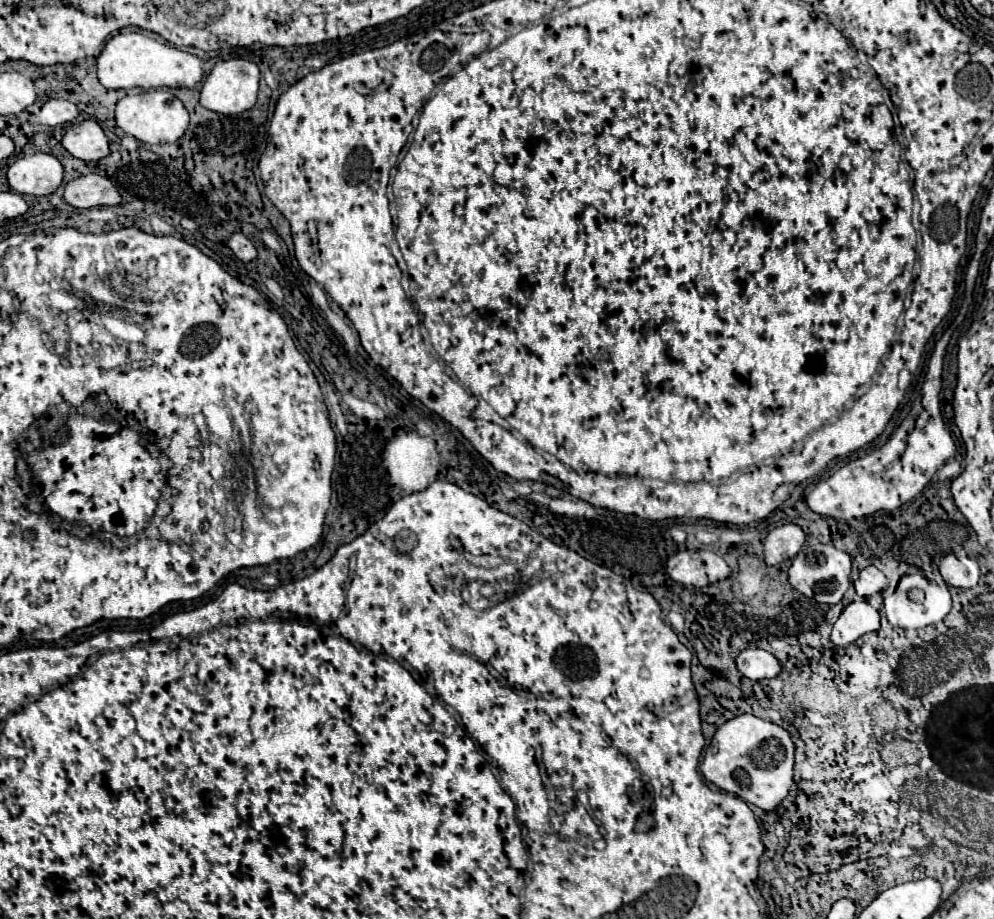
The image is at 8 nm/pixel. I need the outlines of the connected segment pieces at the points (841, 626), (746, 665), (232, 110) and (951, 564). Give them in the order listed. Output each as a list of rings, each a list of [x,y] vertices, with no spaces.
[[[868,601],[850,603],[832,627],[832,643],[838,647],[854,643],[860,635],[880,629],[880,615]]]
[[[744,649],[736,657],[736,667],[744,677],[748,677],[752,681],[770,679],[780,673],[780,663],[776,661],[776,657],[772,653],[768,653],[764,649]]]
[[[228,59],[214,65],[210,75],[206,77],[200,93],[200,103],[216,113],[222,115],[238,115],[242,111],[248,111],[256,105],[258,97],[258,83],[260,83],[260,69],[256,63],[248,59]]]
[[[946,555],[940,563],[940,575],[950,587],[968,589],[978,584],[978,562],[975,559],[956,559],[956,555]]]

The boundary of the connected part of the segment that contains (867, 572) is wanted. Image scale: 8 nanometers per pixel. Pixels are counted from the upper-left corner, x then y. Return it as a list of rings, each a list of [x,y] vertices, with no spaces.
[[[870,565],[860,571],[860,577],[854,581],[854,587],[860,597],[870,597],[874,593],[884,591],[888,587],[888,579],[884,577],[882,571],[878,571],[876,567]]]

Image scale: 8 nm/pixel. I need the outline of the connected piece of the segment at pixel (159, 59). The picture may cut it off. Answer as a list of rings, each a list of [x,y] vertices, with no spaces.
[[[118,33],[106,43],[98,57],[98,79],[108,89],[194,87],[204,79],[204,69],[198,55],[158,43],[156,39],[142,33]]]

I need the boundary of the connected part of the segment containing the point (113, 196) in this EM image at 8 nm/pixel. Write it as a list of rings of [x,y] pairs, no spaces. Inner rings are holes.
[[[90,173],[70,181],[64,189],[64,199],[78,209],[92,209],[104,205],[120,205],[122,197],[116,185],[98,173]]]

